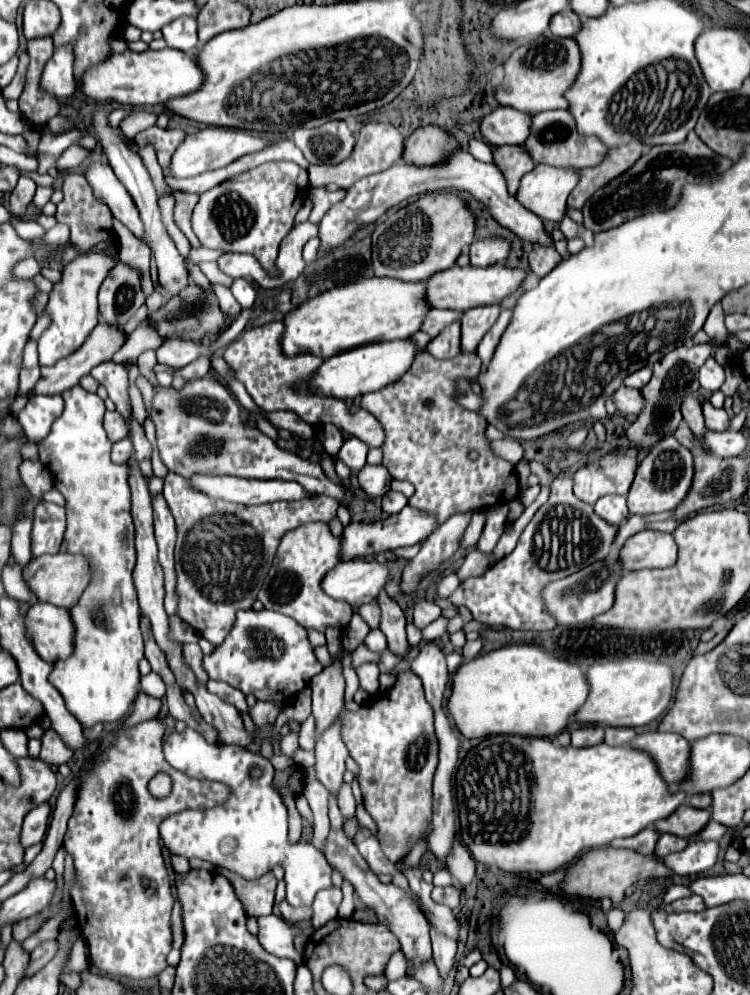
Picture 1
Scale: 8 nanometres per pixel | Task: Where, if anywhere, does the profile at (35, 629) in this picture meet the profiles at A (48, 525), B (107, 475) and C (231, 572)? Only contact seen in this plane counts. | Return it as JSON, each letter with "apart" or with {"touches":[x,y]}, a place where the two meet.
{"A":"apart","B":{"touches":[74,638]},"C":"apart"}

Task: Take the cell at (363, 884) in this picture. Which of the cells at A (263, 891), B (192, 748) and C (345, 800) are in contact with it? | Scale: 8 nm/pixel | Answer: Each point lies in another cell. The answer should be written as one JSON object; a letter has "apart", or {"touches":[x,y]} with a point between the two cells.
{"A":"apart","B":{"touches":[326,860]},"C":{"touches":[340,812]}}

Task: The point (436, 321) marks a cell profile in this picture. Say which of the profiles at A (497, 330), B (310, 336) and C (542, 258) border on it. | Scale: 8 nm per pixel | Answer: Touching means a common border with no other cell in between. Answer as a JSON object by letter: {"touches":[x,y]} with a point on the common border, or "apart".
{"A":"apart","B":{"touches":[424,318]},"C":"apart"}

